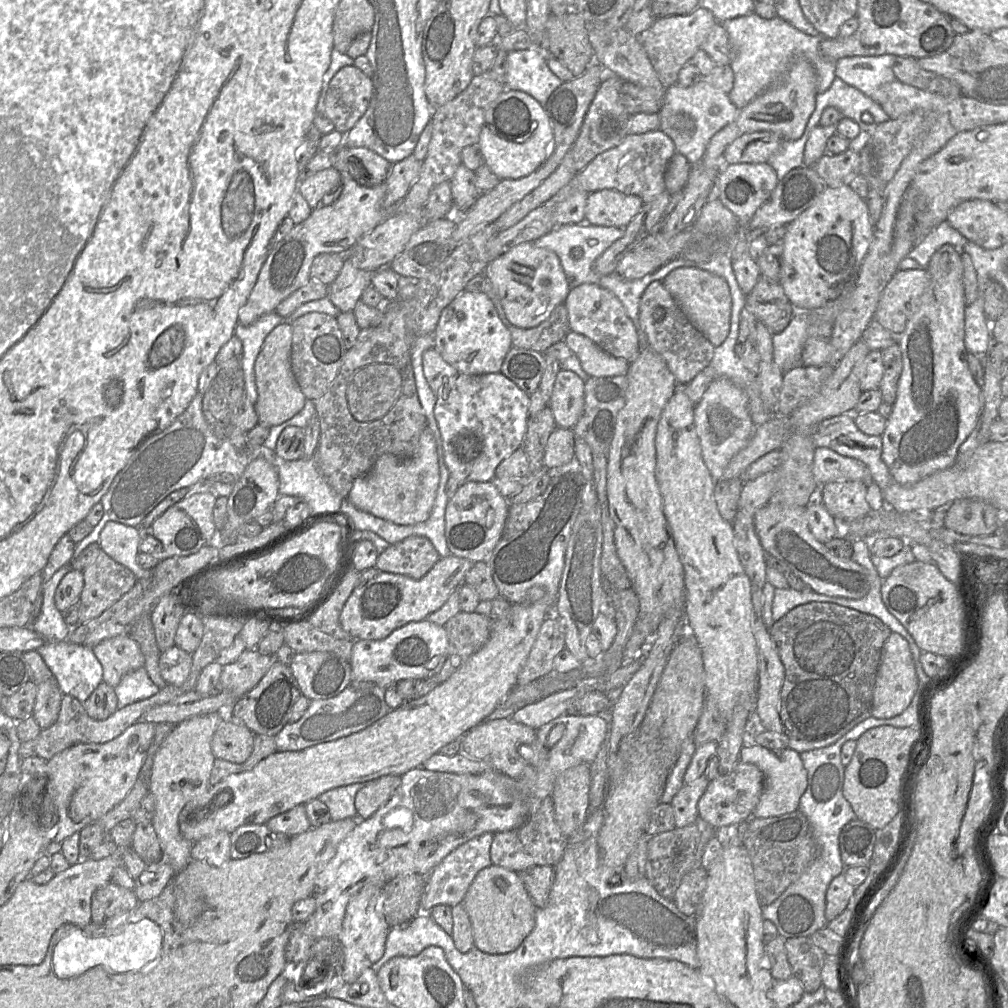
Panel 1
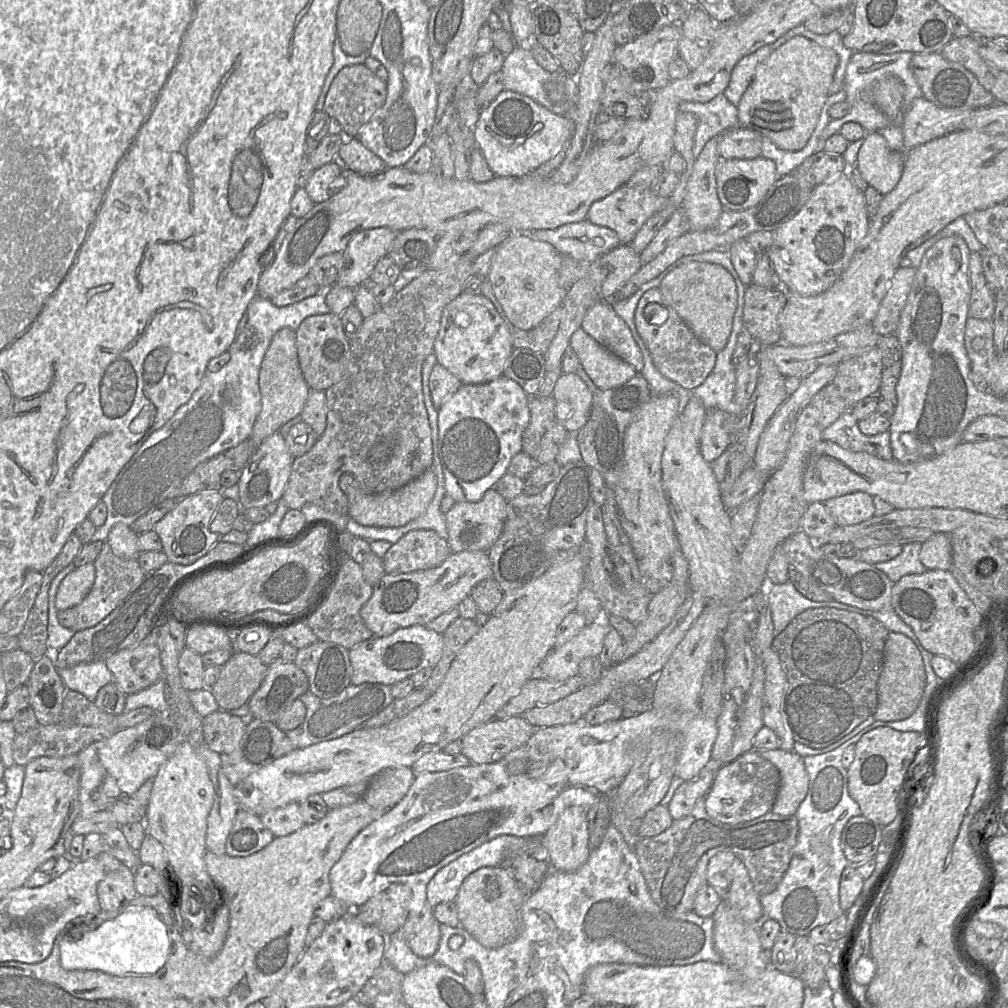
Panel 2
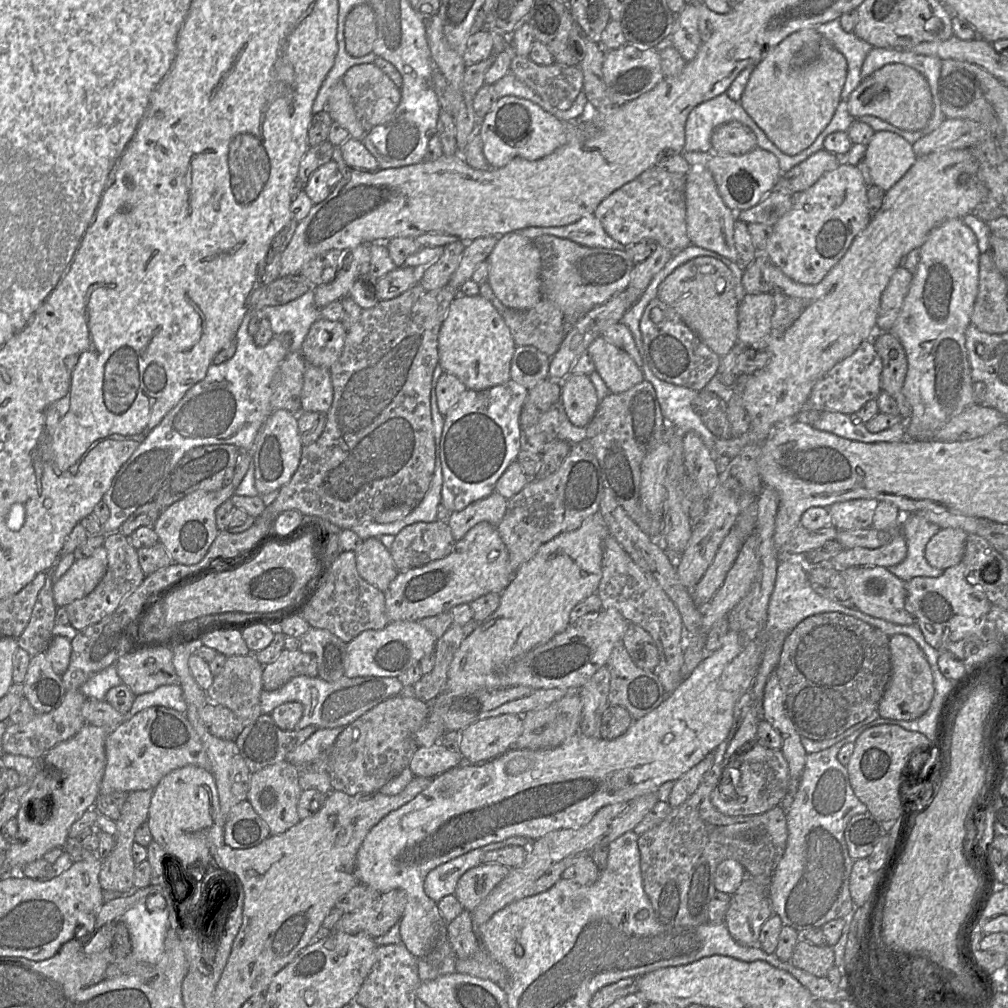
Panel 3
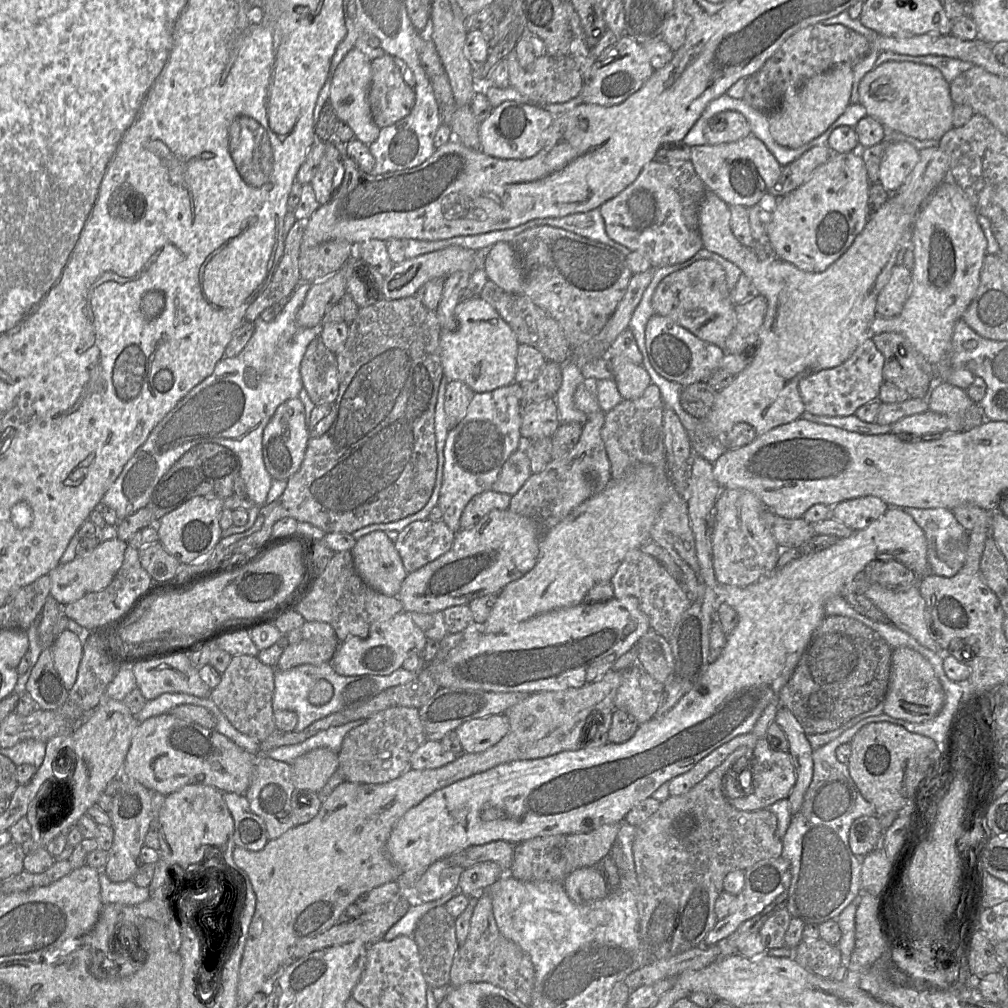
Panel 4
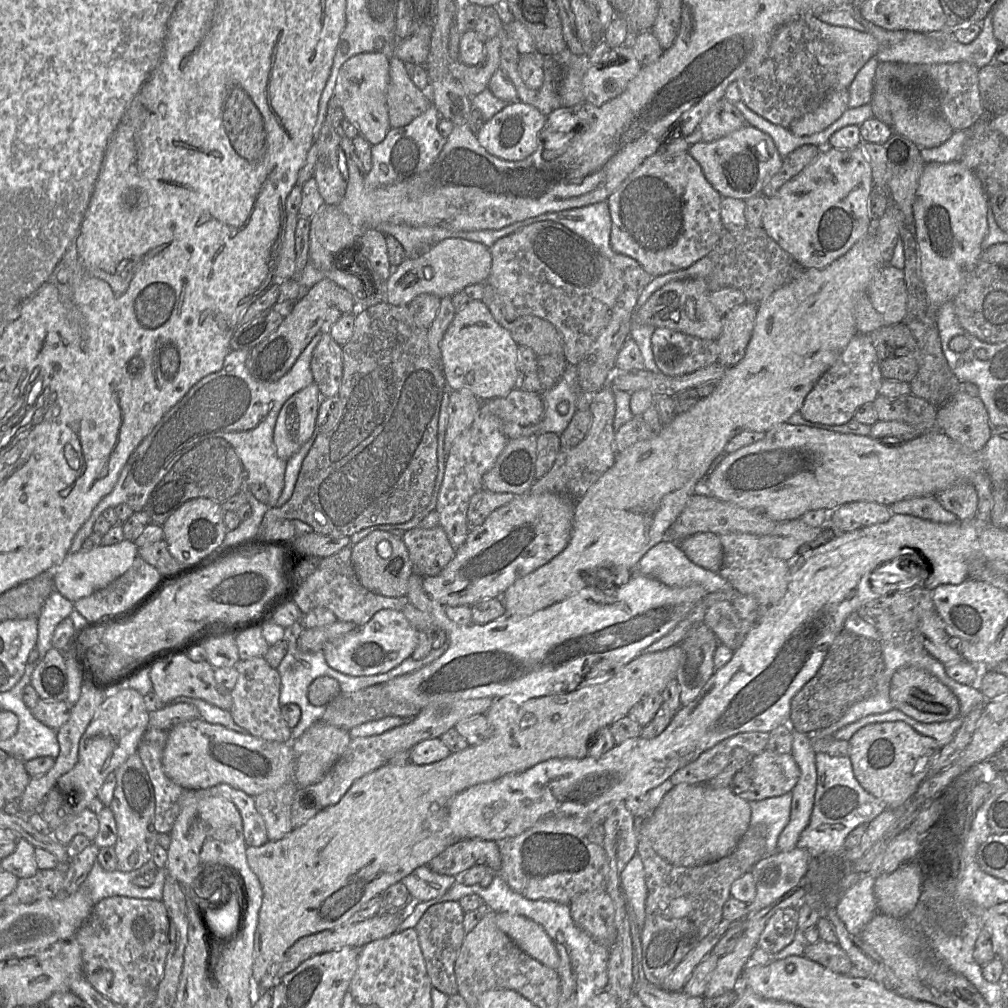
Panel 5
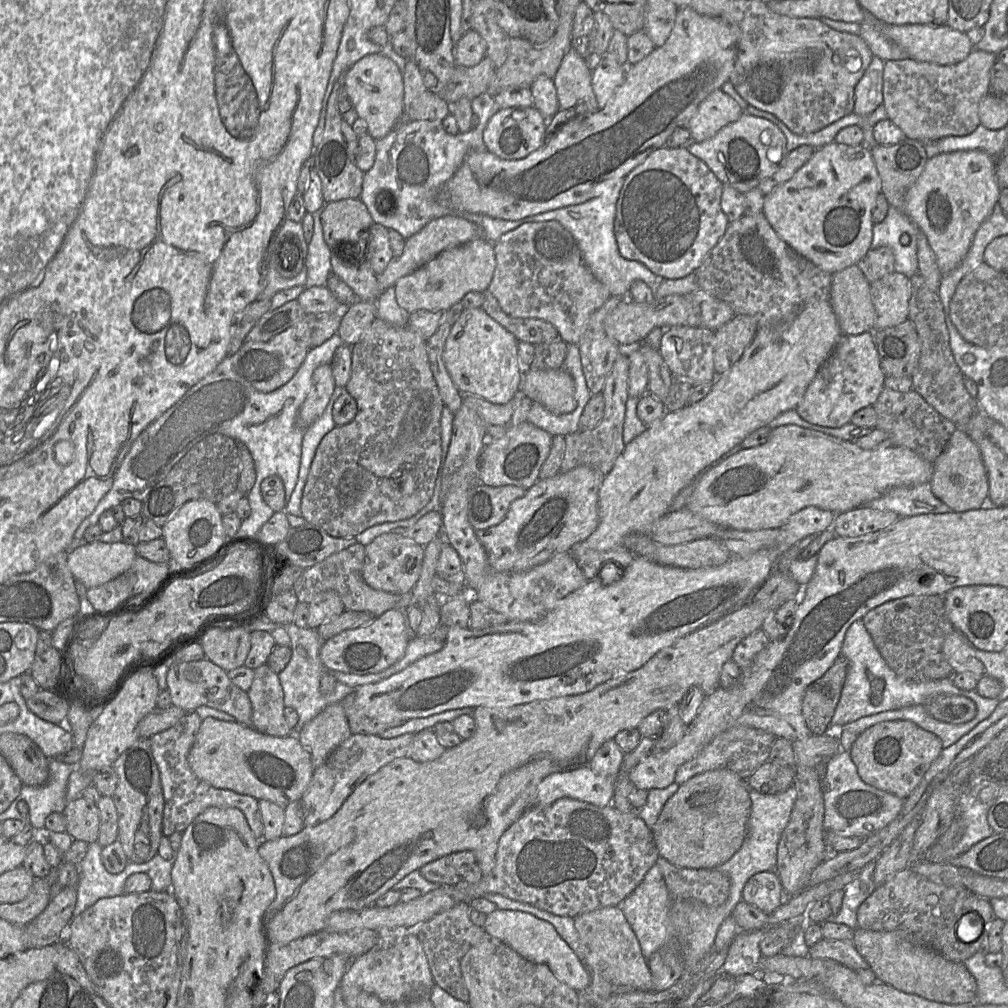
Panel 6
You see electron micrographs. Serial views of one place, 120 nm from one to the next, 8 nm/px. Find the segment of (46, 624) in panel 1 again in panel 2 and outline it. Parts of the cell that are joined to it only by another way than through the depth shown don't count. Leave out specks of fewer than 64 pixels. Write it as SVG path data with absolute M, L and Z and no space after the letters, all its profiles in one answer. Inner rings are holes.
M70 563L61 570L52 580L48 591L48 638L47 643L51 652L63 648L77 632L74 629L63 627L58 621L58 609L55 606L56 594L61 581L75 569ZM104 661L81 663L58 669L58 673L66 689L77 691L92 702L99 689L113 681L113 675Z

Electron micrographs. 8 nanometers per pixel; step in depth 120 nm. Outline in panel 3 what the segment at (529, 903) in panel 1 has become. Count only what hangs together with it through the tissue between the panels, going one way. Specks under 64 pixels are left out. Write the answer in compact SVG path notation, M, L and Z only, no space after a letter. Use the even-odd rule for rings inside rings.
M482 863L460 877L454 894L463 908L472 913L509 872L510 868L502 864Z

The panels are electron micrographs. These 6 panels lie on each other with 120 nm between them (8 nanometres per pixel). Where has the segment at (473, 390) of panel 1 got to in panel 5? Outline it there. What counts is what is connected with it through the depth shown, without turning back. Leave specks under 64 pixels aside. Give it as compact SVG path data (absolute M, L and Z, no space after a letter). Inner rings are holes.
M481 408L471 426L454 440L446 456L444 479L435 509L439 514L439 525L455 550L464 544L470 531L467 521L470 499L484 488L483 475L494 466L507 442L500 419Z

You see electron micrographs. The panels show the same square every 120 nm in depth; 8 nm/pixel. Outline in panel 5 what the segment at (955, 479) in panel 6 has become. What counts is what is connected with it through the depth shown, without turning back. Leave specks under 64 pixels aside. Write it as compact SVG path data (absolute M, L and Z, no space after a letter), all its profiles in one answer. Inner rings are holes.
M957 483L935 496L939 503L947 511L955 514L960 521L975 518L978 509L978 495L972 483Z

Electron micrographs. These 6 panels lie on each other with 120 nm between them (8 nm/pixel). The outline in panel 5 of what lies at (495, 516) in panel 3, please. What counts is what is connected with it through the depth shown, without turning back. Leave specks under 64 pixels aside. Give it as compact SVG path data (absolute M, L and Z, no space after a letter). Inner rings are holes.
M485 488L475 493L470 499L467 511L469 529L483 524L494 510L510 503L515 498L515 494L492 492Z

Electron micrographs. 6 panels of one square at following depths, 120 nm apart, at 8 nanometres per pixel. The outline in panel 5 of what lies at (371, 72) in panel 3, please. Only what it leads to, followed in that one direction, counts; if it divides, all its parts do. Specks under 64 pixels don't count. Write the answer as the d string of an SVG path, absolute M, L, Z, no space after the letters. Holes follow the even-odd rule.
M395 56L389 59L386 102L392 128L409 124L432 105L429 93L412 82L404 62Z

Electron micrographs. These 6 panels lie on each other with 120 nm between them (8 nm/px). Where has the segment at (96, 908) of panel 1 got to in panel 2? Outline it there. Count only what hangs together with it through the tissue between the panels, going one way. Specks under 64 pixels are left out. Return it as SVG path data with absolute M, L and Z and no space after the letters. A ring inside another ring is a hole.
M125 865L107 872L98 883L97 896L103 911L115 911L129 904L138 893L134 884L135 871Z

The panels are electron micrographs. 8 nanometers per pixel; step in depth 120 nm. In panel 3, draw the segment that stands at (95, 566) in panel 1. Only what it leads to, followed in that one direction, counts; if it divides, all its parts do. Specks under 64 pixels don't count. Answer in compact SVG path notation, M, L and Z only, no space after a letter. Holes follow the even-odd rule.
M112 532L106 535L103 547L107 551L107 569L103 578L88 595L65 606L70 625L77 631L99 622L114 612L122 600L137 588L145 578L139 565L137 549L130 544L129 537L120 532Z

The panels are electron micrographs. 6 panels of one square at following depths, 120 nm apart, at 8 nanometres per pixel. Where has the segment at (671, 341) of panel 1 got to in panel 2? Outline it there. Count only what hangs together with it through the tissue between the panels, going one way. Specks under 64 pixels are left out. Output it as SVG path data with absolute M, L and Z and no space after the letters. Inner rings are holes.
M659 287L640 298L635 311L636 329L659 372L683 388L693 391L713 370L717 353L697 338L672 306L664 300Z

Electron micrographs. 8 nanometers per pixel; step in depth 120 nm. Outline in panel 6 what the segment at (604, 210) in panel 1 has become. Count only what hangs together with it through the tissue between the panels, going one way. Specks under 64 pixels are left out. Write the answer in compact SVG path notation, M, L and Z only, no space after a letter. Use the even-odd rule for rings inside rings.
M684 147L654 150L623 180L616 203L614 234L621 256L643 263L655 275L677 279L694 272L724 235L729 220L721 208L723 184L701 159Z

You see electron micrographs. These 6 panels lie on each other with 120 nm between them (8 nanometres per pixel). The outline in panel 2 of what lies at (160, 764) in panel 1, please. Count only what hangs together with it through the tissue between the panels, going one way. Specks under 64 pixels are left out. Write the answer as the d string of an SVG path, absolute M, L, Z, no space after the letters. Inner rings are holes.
M182 740L176 752L164 762L156 776L153 778L153 788L146 809L145 825L147 832L157 839L166 851L168 858L169 880L174 884L174 889L178 889L181 895L181 910L186 911L190 921L182 921L178 916L179 923L201 924L203 900L220 899L222 886L216 884L207 872L204 855L207 852L206 831L207 819L214 803L214 786L211 781L208 768L203 759L198 755L192 744ZM191 887L201 891L199 896L192 894Z

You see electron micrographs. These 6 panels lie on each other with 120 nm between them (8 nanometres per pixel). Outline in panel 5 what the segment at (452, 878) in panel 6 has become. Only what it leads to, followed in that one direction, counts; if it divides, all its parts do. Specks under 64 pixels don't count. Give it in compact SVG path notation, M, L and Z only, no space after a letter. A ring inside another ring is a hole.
M462 839L450 845L440 854L432 858L427 866L436 873L459 878L474 865L484 865L490 871L497 873L502 864L499 843L485 839Z

